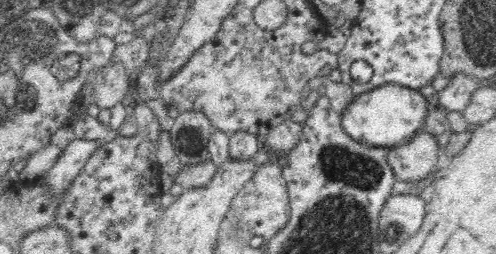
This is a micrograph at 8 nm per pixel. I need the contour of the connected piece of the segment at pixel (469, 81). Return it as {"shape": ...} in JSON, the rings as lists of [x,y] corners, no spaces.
{"shape":[[[464,73],[454,75],[449,85],[439,92],[438,101],[443,111],[463,111],[471,96],[478,90],[477,80]]]}

